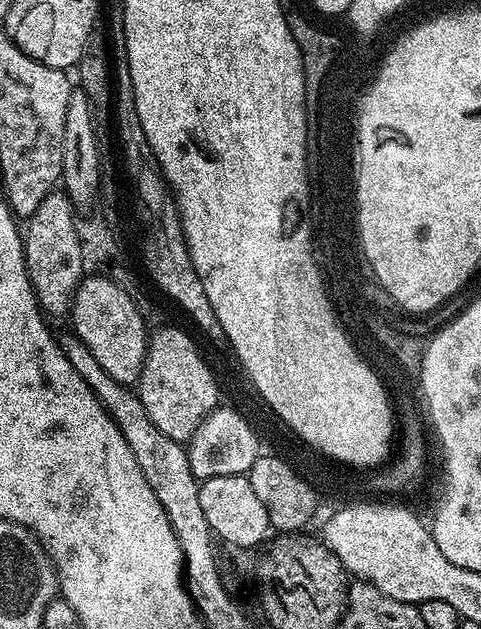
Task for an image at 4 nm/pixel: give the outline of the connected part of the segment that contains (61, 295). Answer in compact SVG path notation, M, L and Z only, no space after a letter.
M54 190L43 198L39 210L31 214L23 224L25 245L25 269L33 291L37 294L37 307L46 317L70 315L73 296L81 285L86 271L86 257L81 254L82 233L77 232L77 220L73 217L75 205L64 191Z

